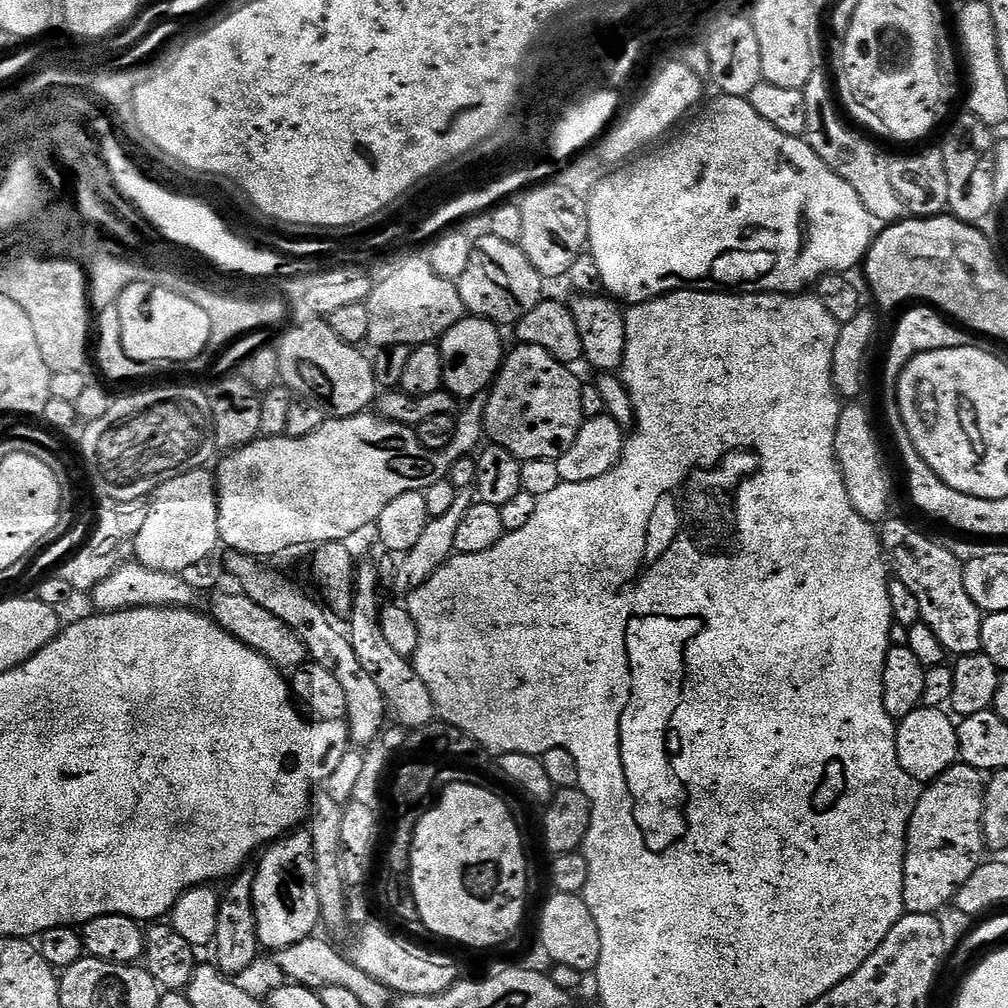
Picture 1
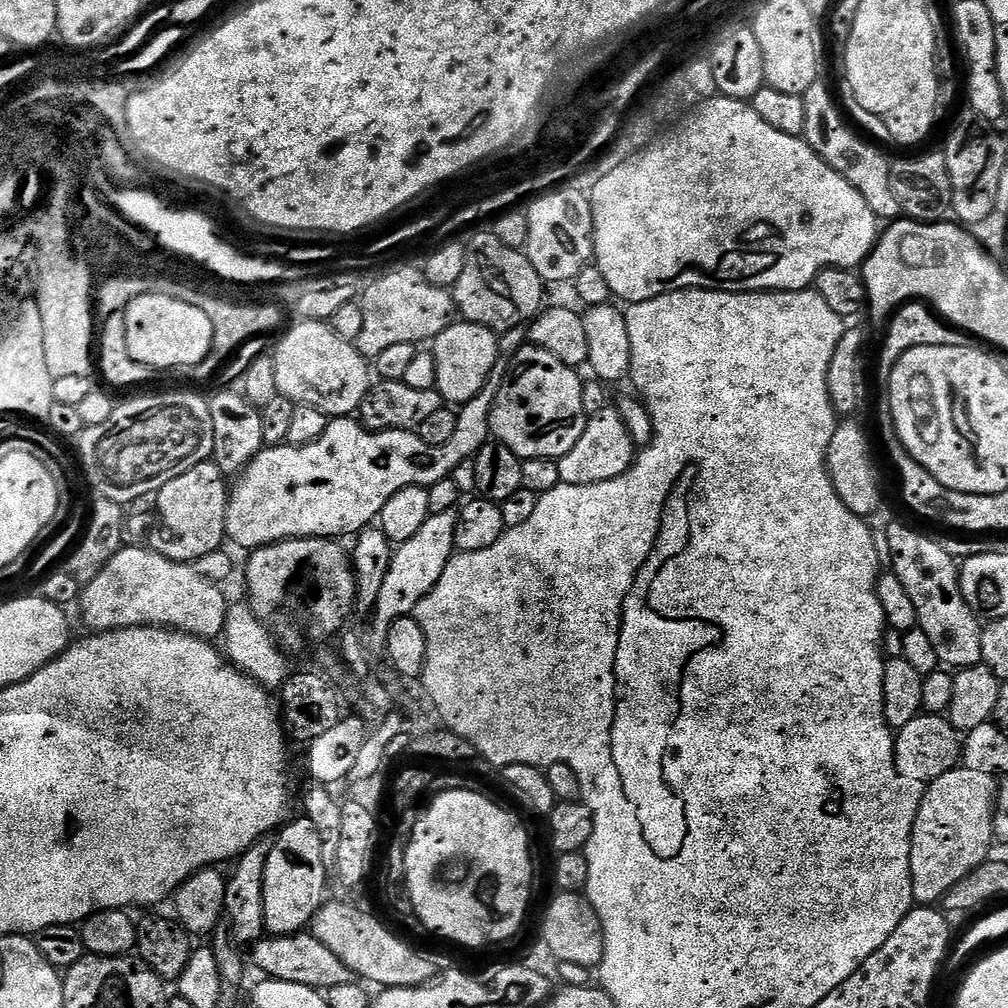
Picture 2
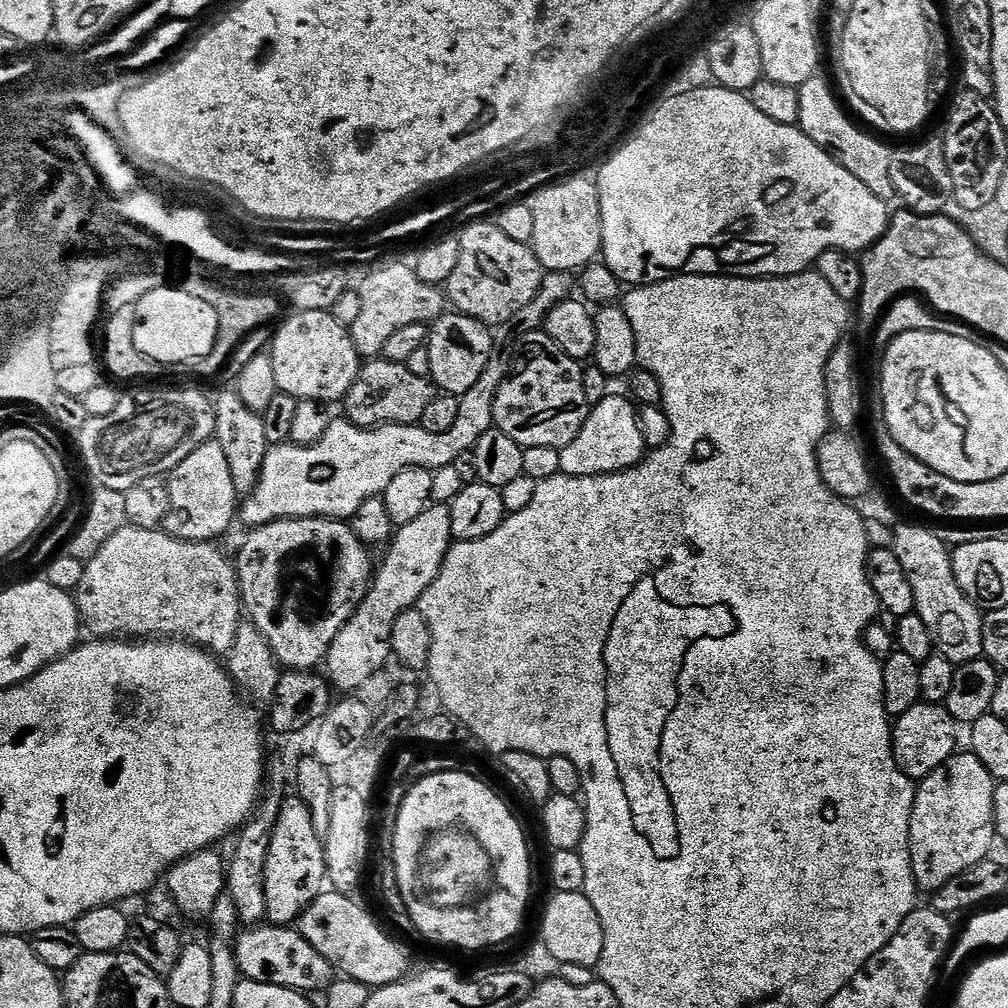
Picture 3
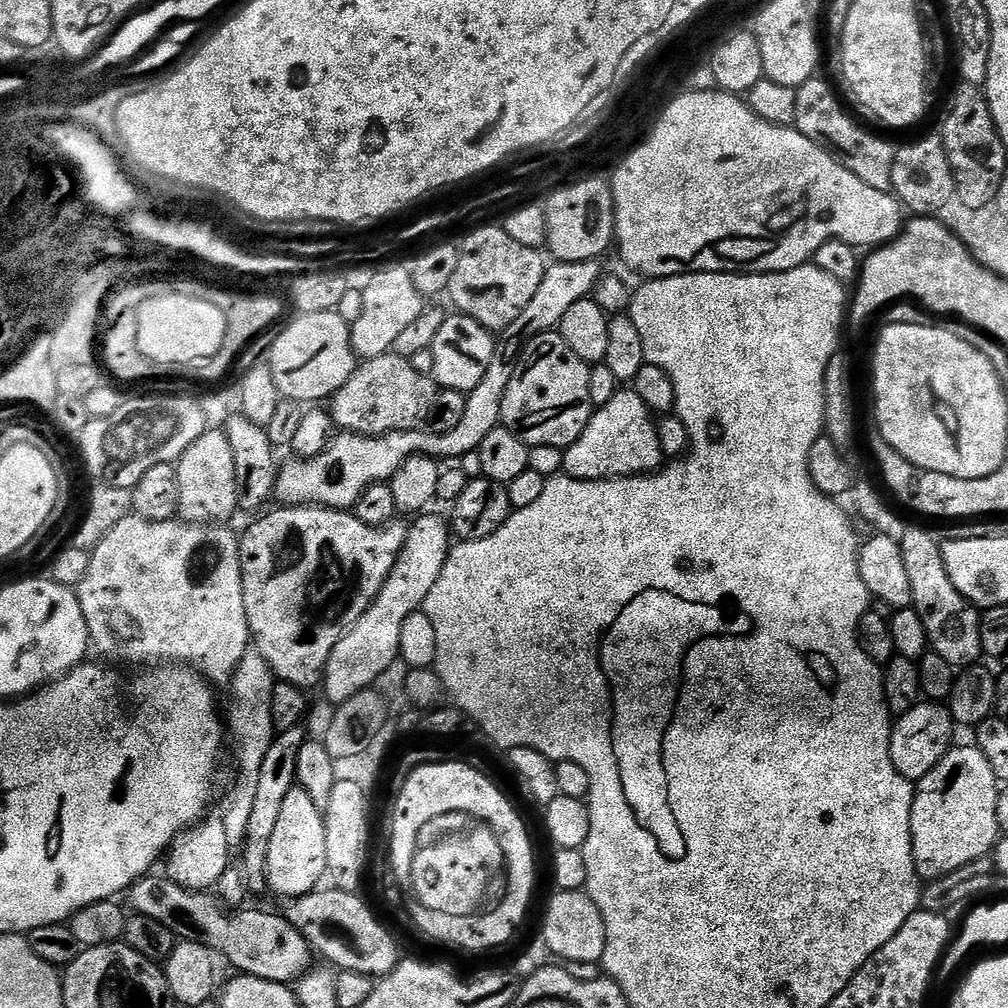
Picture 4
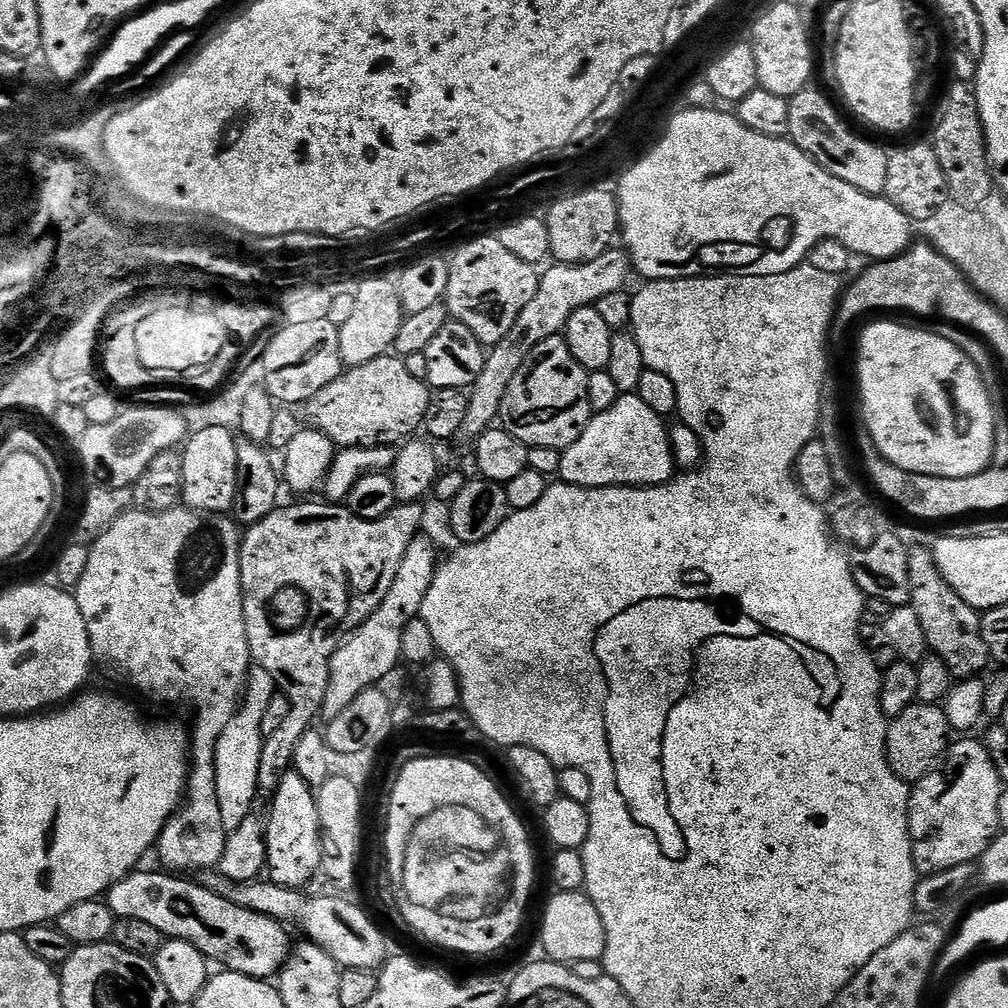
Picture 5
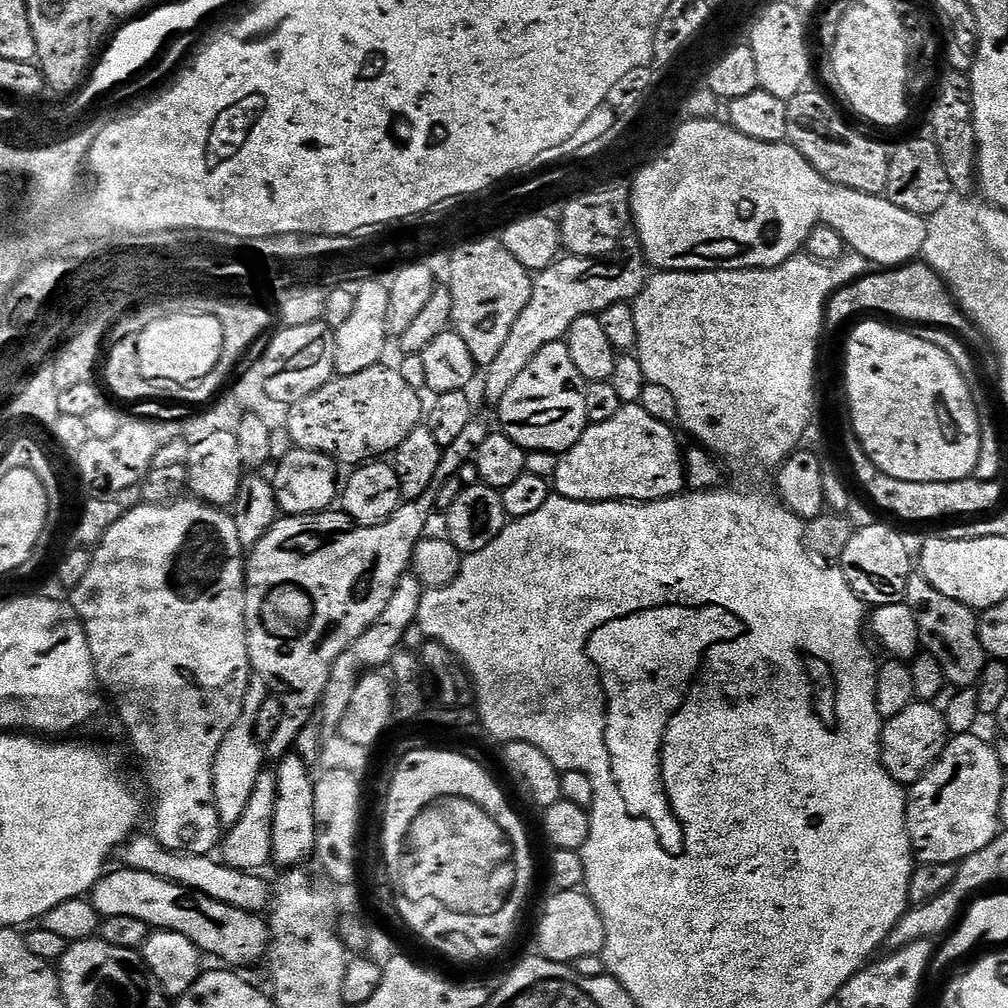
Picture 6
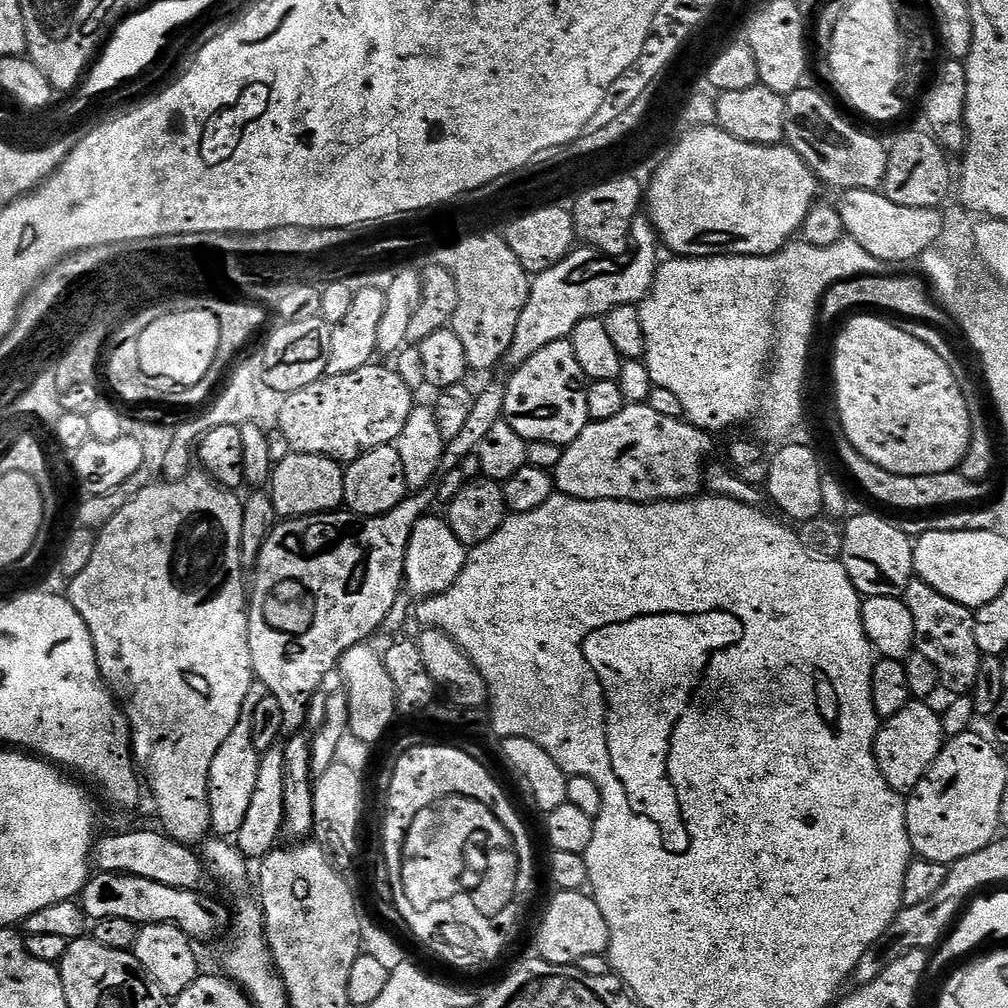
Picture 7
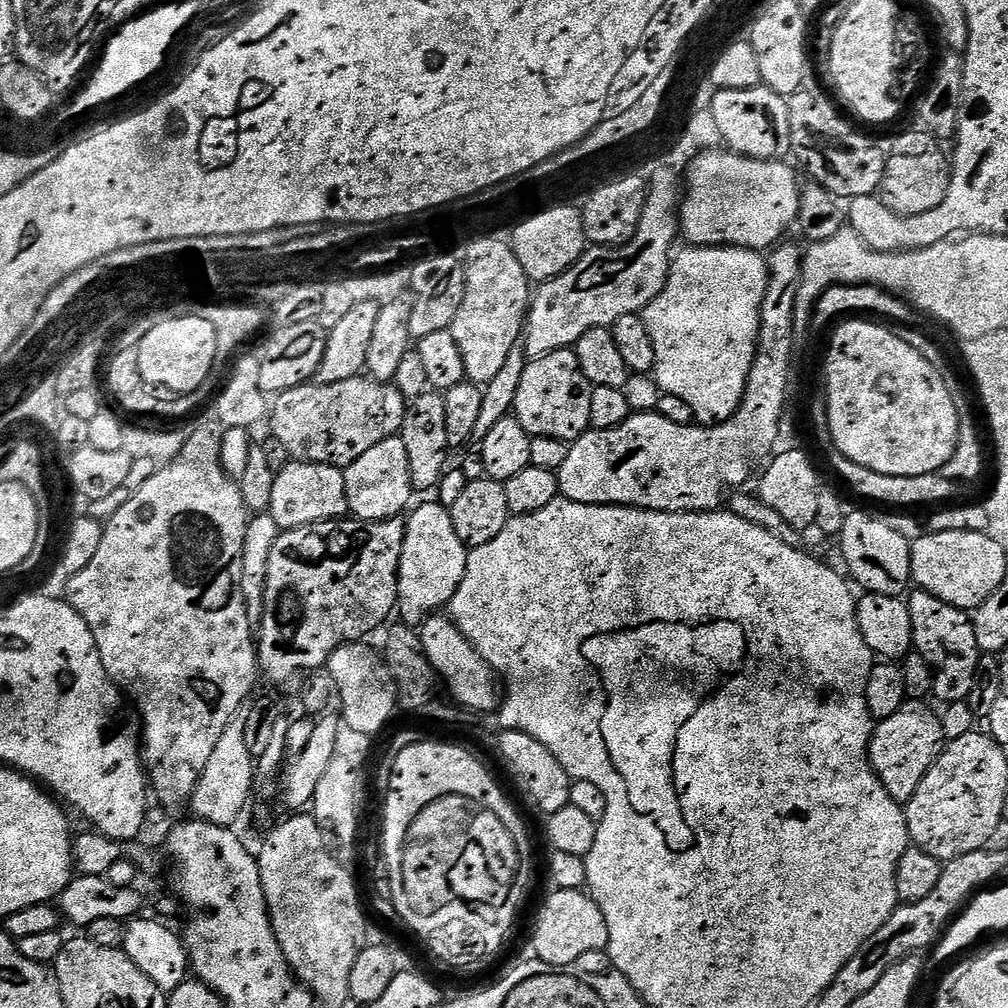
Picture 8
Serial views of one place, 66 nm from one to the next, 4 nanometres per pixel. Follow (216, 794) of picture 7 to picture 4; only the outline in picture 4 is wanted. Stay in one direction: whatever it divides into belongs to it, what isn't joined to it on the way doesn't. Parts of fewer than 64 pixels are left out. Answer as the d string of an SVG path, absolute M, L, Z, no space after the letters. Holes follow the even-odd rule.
M249 650L240 659L240 664L236 668L236 673L232 675L230 691L232 691L232 705L226 712L226 732L230 737L230 748L232 744L232 760L236 763L236 777L232 780L232 785L228 788L228 793L224 796L224 801L220 804L218 815L224 821L226 838L229 845L240 846L244 843L246 826L250 824L250 813L254 806L255 791L258 790L258 777L262 774L262 761L266 759L266 750L270 750L274 739L274 729L272 727L272 695L277 686L277 679L272 675L267 663L260 657L260 653Z

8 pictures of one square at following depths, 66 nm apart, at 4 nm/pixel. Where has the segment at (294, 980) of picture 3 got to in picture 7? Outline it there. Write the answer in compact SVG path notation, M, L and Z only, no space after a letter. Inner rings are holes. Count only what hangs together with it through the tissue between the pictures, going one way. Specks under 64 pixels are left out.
M97 871L85 884L78 896L78 903L84 909L89 921L102 918L126 918L137 926L145 924L173 924L178 926L193 941L208 940L220 936L230 928L230 912L208 894L191 892L188 889L175 889L161 882L148 881L146 878L121 875L119 872Z

